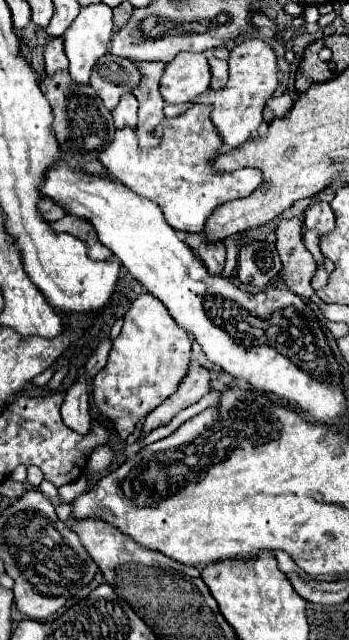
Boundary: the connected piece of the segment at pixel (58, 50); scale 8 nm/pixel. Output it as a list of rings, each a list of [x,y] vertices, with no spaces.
[[[55,37],[47,43],[47,47],[43,51],[43,57],[45,57],[45,67],[47,67],[49,73],[65,69],[69,65],[69,61],[63,53],[63,39],[61,37]]]

